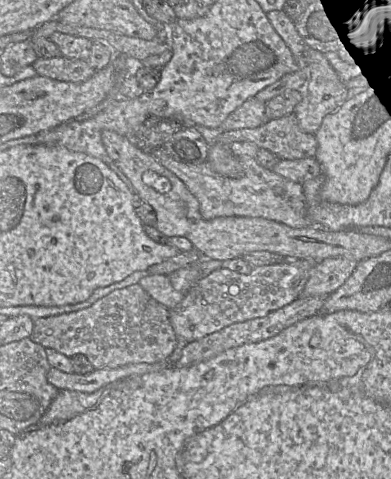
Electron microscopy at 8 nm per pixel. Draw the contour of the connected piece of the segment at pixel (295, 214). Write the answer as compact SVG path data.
M163 147L153 150L151 154L175 174L198 199L200 213L205 220L230 216L261 217L292 228L312 225L302 184L262 167L254 157L237 156L243 166L244 175L241 178L228 178L214 172L206 161L199 165L178 162L167 154Z

